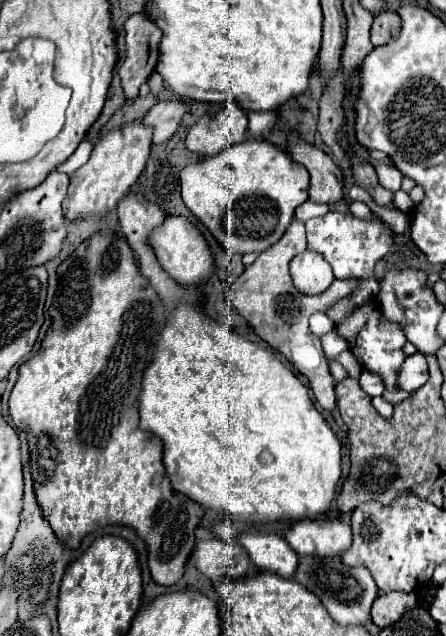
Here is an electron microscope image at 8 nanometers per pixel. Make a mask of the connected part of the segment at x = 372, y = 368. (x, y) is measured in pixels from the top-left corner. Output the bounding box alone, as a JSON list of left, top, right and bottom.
[335,298,407,392]

